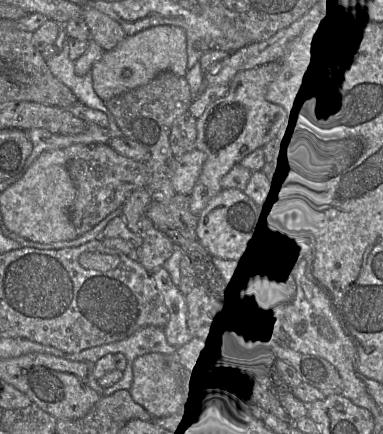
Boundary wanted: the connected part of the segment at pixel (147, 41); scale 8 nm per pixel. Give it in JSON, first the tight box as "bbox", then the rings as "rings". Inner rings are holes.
{"bbox":[92,25,187,101],"rings":[[[158,25],[126,36],[115,48],[105,51],[92,69],[92,81],[96,94],[108,101],[126,91],[144,86],[158,74],[169,71],[185,77],[187,68],[187,36],[183,28]]]}

